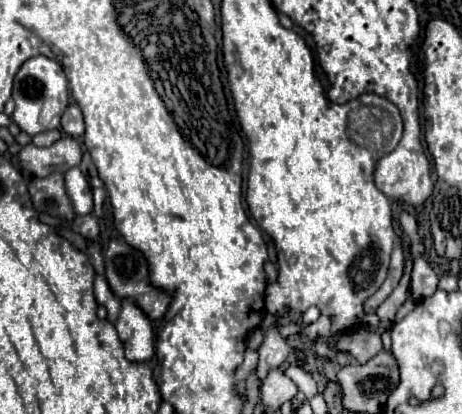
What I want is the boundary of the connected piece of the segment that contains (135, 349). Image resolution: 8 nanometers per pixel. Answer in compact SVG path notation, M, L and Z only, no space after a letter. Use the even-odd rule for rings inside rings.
M121 300L121 312L119 320L115 322L115 328L119 332L121 342L125 344L125 356L129 360L151 360L155 352L151 320L147 320L147 316L143 316L143 312L135 308L135 304L127 304L127 300Z

